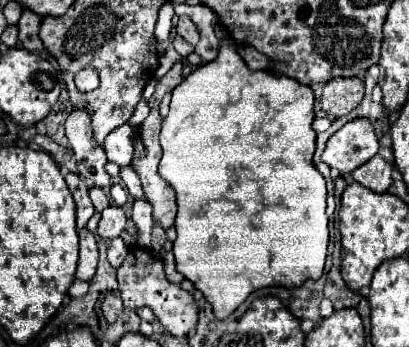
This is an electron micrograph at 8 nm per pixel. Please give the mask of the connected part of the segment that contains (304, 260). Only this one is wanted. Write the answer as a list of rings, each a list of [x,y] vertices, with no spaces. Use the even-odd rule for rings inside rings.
[[[229,38],[221,40],[219,56],[217,60],[197,68],[193,74],[189,74],[175,90],[171,98],[171,108],[167,118],[163,120],[161,128],[161,146],[163,146],[163,158],[159,164],[159,174],[173,186],[177,194],[177,220],[175,220],[175,230],[177,238],[173,242],[173,254],[177,262],[177,270],[193,282],[197,290],[203,292],[205,300],[211,304],[213,314],[217,318],[227,318],[233,310],[237,310],[251,292],[265,288],[265,286],[285,286],[285,288],[295,288],[301,286],[307,280],[319,280],[323,274],[323,264],[325,264],[325,254],[327,254],[327,242],[329,242],[329,232],[327,232],[327,214],[325,214],[325,178],[319,174],[319,170],[313,164],[313,152],[315,152],[315,130],[311,128],[311,122],[315,118],[313,114],[313,90],[309,86],[303,86],[301,82],[295,82],[295,78],[287,76],[275,76],[269,72],[255,72],[251,70],[241,56],[235,50],[235,42]]]

